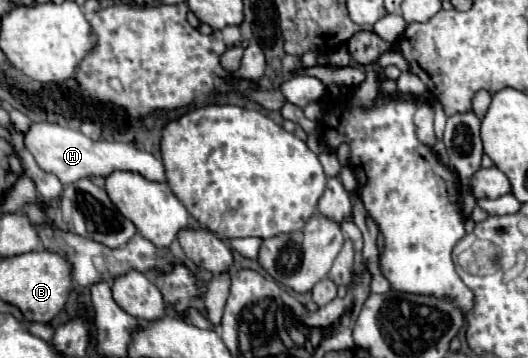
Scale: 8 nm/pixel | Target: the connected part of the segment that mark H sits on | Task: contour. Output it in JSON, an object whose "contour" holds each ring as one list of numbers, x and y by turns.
{"contour":[[32,123,32,127,24,135,24,143,26,143,26,149,34,155,40,169,54,173,64,185,70,185,84,177,96,177,96,175,108,177,114,171,132,171,132,173,142,175,148,181,166,183,164,163,160,159,156,159,152,153,140,151,126,143,104,141,104,139,94,141,76,129,60,127,54,123]]}

